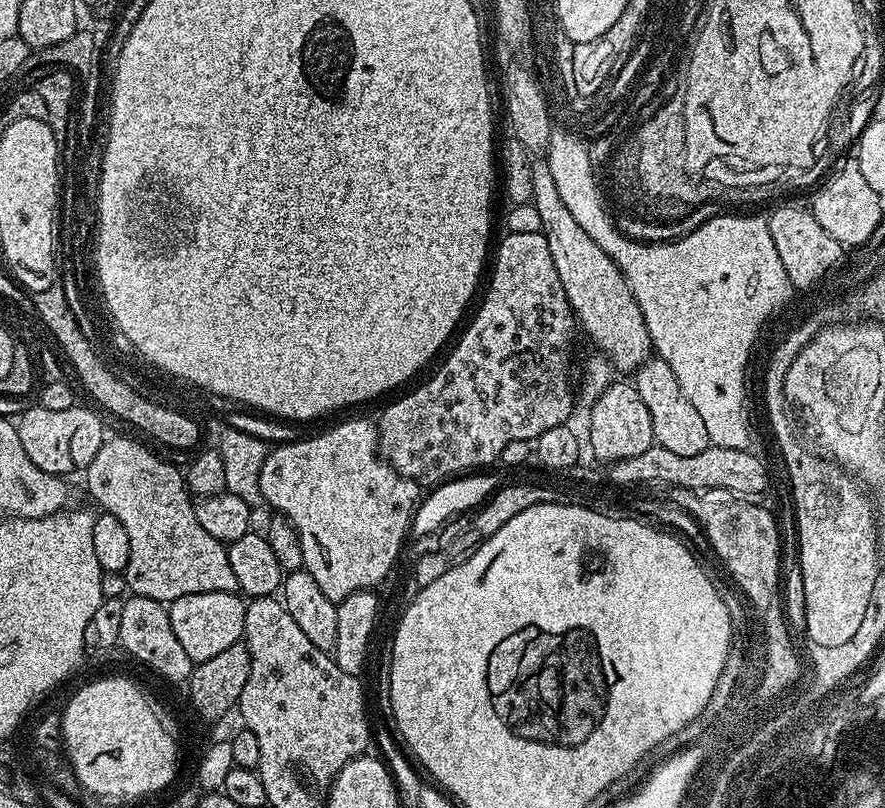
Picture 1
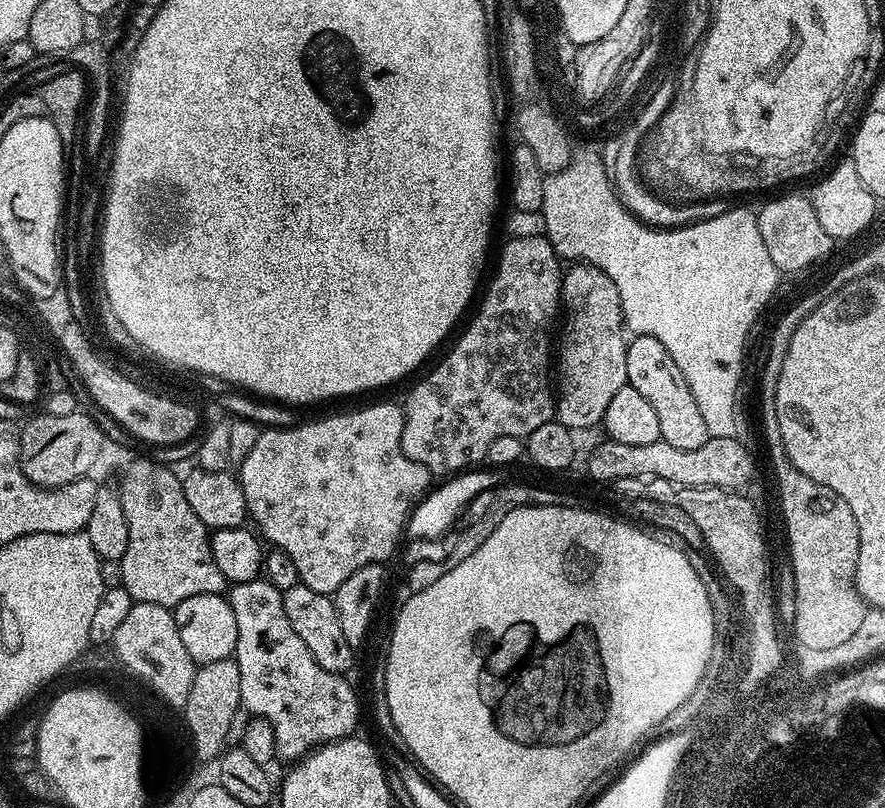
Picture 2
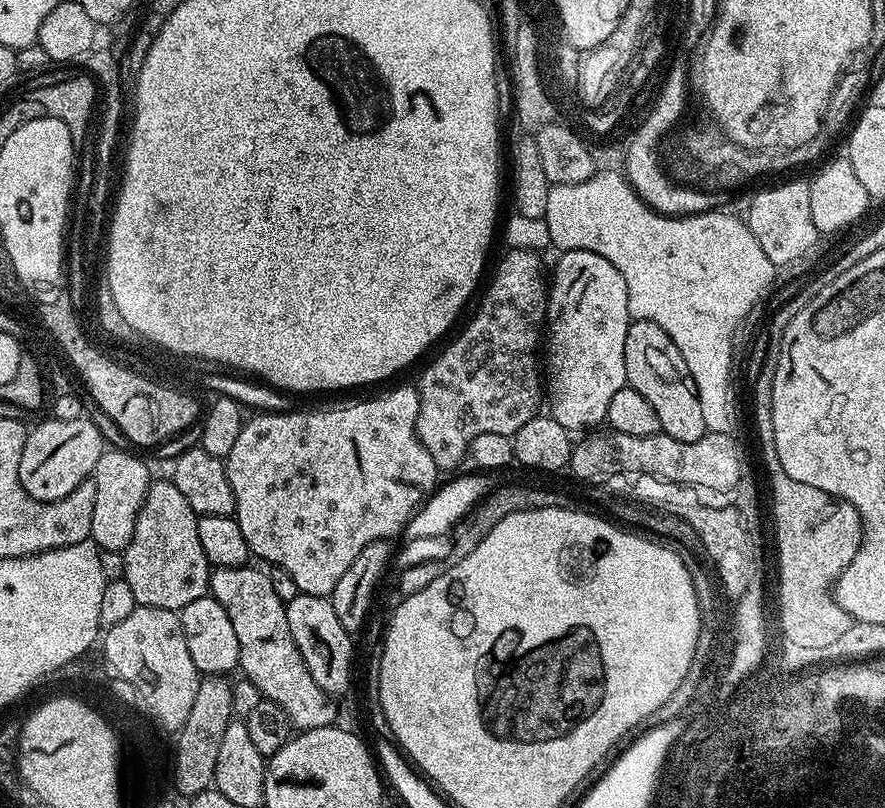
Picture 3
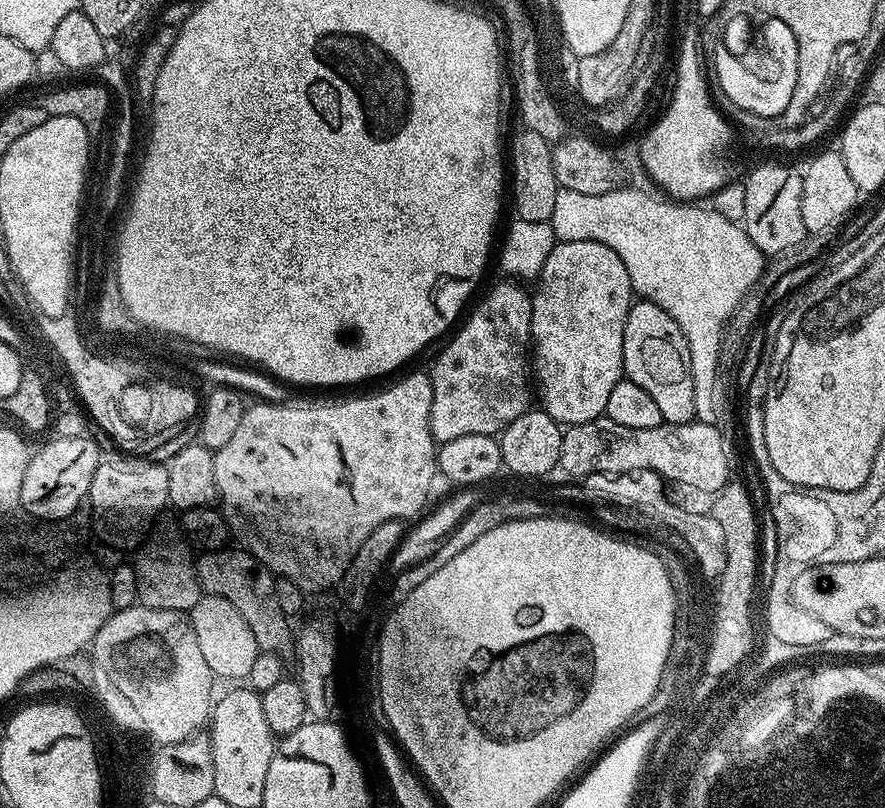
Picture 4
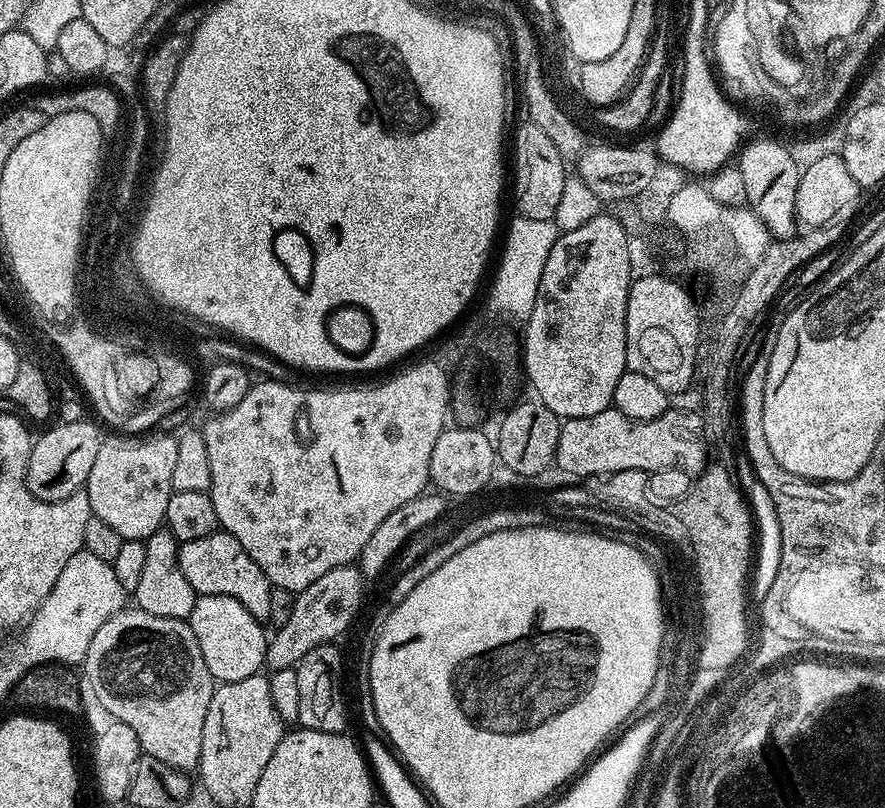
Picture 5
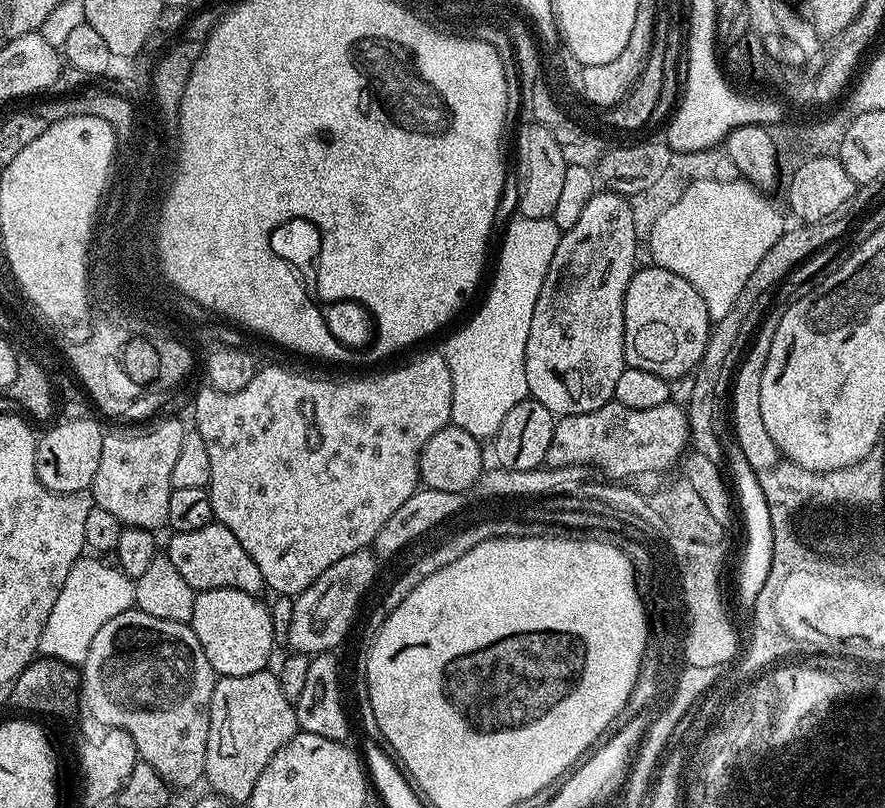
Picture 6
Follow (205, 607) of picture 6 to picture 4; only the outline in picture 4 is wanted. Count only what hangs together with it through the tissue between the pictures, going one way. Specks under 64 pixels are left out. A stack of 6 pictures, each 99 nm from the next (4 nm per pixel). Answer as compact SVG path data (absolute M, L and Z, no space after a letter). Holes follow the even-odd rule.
M211 594L201 595L200 601L192 607L190 623L194 630L194 638L198 640L198 651L202 653L203 661L206 662L206 666L210 666L212 675L217 681L236 680L232 682L240 682L248 677L250 668L254 665L254 660L258 655L258 649L253 635L249 632L249 627L246 626L241 615L234 610L234 606L230 606L230 602L226 602L226 598Z

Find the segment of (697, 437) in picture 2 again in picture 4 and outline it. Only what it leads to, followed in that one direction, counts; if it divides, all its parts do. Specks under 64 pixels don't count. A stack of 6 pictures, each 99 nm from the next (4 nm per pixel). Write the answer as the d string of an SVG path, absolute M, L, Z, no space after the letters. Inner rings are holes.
M643 298L633 303L622 330L622 358L624 376L630 382L638 382L638 386L654 398L665 424L691 424L696 420L694 374L690 370L686 334L662 306Z

